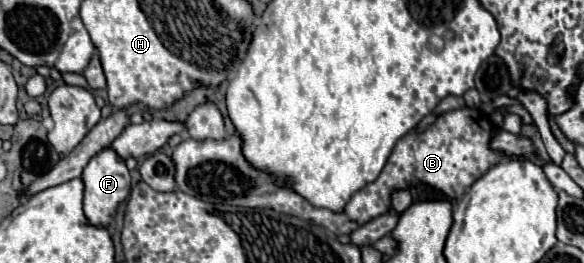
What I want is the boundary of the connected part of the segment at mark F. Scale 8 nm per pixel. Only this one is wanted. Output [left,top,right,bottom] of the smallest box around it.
[82,149,130,227]

